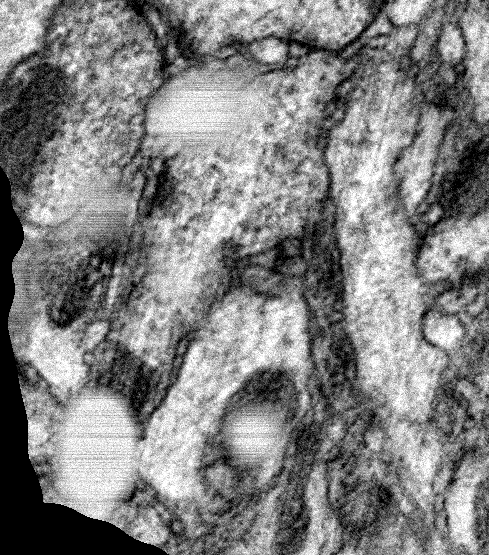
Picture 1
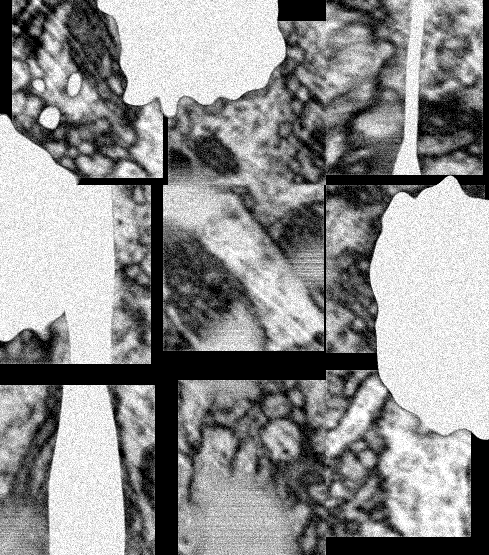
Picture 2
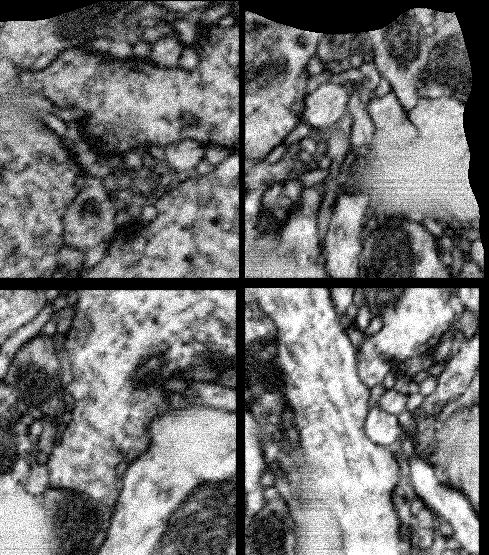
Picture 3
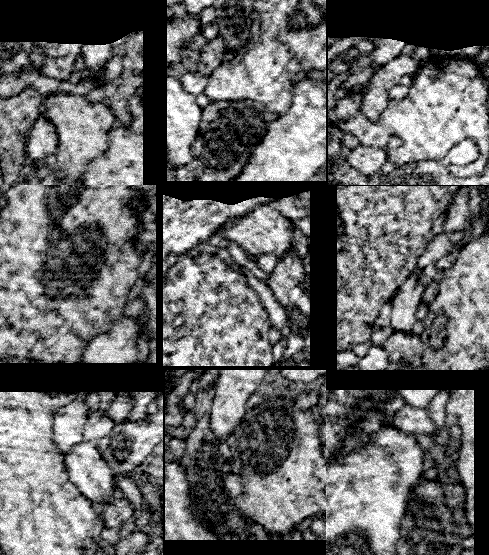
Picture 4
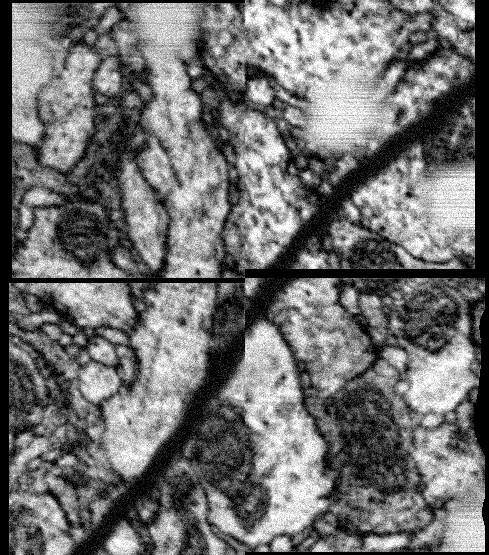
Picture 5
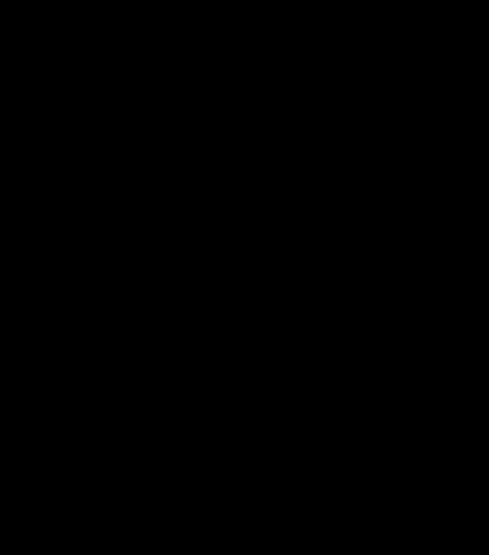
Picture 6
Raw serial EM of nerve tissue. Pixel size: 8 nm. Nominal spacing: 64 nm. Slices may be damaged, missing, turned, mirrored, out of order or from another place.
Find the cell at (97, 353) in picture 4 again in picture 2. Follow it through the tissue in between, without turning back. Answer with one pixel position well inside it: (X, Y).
(388, 119)

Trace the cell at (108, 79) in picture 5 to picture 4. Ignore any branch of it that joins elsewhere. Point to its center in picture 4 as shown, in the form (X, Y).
(42, 140)

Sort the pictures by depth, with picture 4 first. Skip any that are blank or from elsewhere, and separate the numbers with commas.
4, 2, 3, 1, 5

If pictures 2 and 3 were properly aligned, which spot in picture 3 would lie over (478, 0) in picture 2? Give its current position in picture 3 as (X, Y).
(183, 248)

